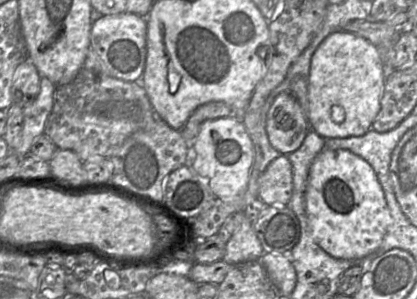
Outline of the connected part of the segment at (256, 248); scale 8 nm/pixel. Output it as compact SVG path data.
M238 212L238 213L241 213L243 216L242 223L239 229L236 230L228 239L225 248L225 254L222 260L232 265L255 260L261 261L261 257L264 254L264 251L261 242L254 231L253 222L251 222L245 216L244 212Z

